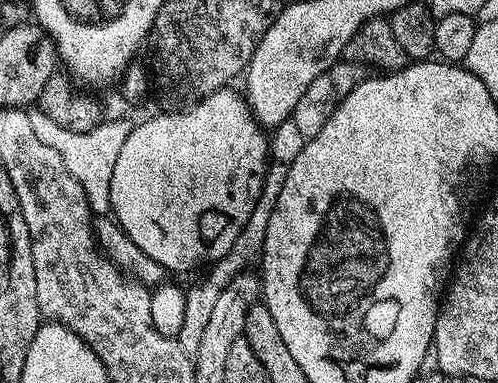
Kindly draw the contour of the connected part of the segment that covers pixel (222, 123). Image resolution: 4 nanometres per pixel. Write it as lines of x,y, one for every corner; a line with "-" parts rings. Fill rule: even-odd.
233,87
221,88
219,92
213,92
208,98
204,98
196,106
186,108
182,112
159,111
159,116
150,116
143,124
135,123
131,127
128,138
124,141
124,147
120,149
120,155
116,158
116,166
112,168
112,182
110,183
109,211
112,210
113,219
119,228
126,233
135,246
135,249
148,258
152,258
167,273
190,272
193,268
209,266
214,261
224,258
230,250
236,238
249,220
257,199
261,196
262,183
265,182
267,161
270,155
270,142
263,125
254,119
249,104
246,103
245,95
241,91
233,92

